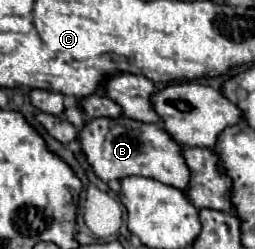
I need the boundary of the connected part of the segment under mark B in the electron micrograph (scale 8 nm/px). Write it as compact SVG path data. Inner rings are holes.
M126 116L120 118L92 118L78 132L80 150L94 174L108 180L120 180L126 176L146 176L178 190L188 188L190 172L182 158L182 148L170 138L170 134L158 124L144 124Z

